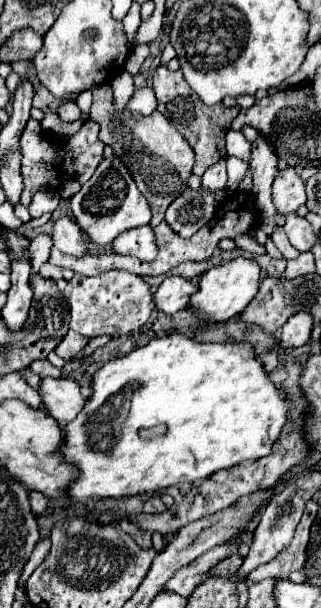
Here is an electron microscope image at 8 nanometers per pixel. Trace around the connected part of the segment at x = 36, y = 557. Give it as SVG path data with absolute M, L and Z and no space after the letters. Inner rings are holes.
M40 540L40 544L38 544L38 546L34 548L34 552L32 552L28 564L24 566L24 572L22 572L22 578L20 578L20 586L26 584L26 580L28 580L30 574L34 572L34 568L36 568L44 558L46 558L48 550L50 550L50 540Z

